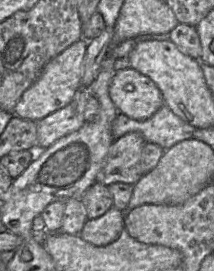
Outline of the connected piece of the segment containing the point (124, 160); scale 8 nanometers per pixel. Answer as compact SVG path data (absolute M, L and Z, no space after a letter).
M136 132L127 133L114 140L97 174L96 182L105 186L117 182L130 185L138 182L143 176L141 174L141 154L145 143L144 138Z

